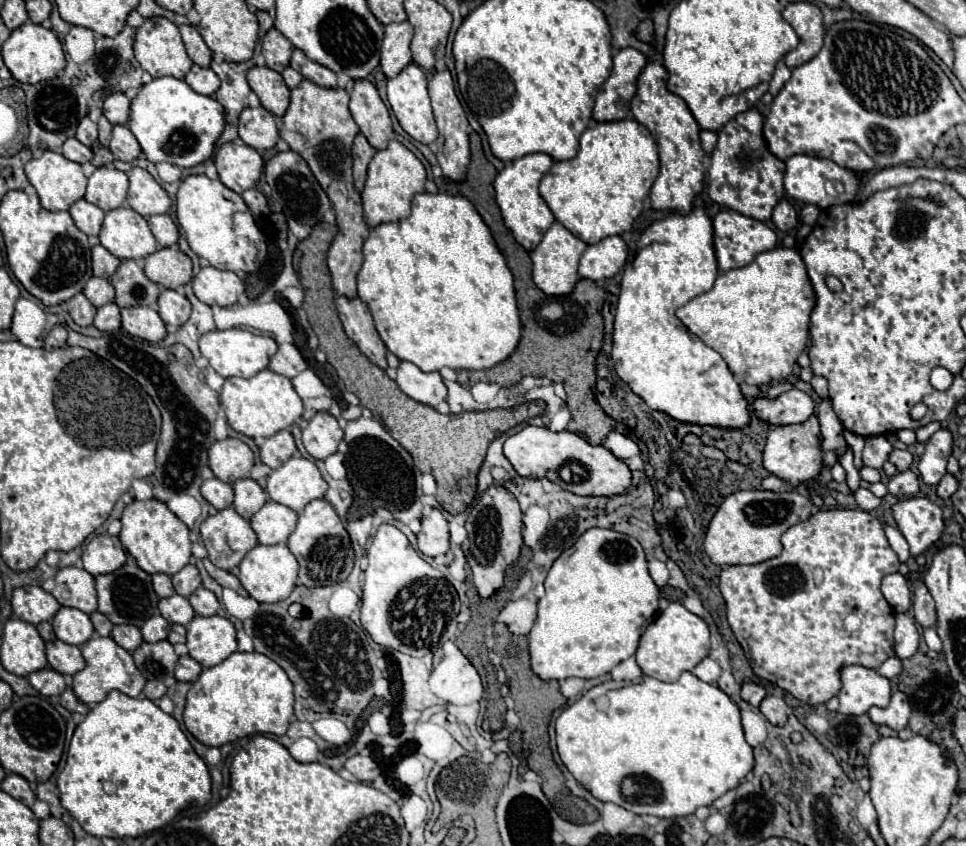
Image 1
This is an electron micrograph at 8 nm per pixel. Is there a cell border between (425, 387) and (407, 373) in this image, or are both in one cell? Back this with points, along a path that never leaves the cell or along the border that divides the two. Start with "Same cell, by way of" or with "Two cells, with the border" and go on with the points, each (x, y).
Same cell, by way of (426, 384)

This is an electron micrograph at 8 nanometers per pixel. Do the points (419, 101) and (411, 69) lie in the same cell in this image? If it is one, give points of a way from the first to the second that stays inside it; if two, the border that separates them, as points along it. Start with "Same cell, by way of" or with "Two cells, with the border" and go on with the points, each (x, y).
Same cell, by way of (420, 85)

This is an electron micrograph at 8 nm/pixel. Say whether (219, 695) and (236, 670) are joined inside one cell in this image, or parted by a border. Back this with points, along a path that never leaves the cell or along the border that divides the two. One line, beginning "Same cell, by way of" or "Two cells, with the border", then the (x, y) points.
Same cell, by way of (226, 682)

